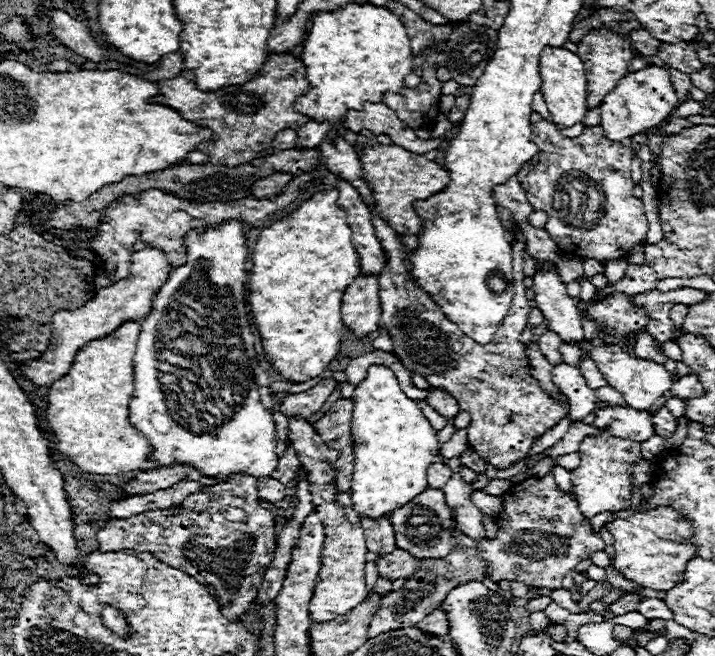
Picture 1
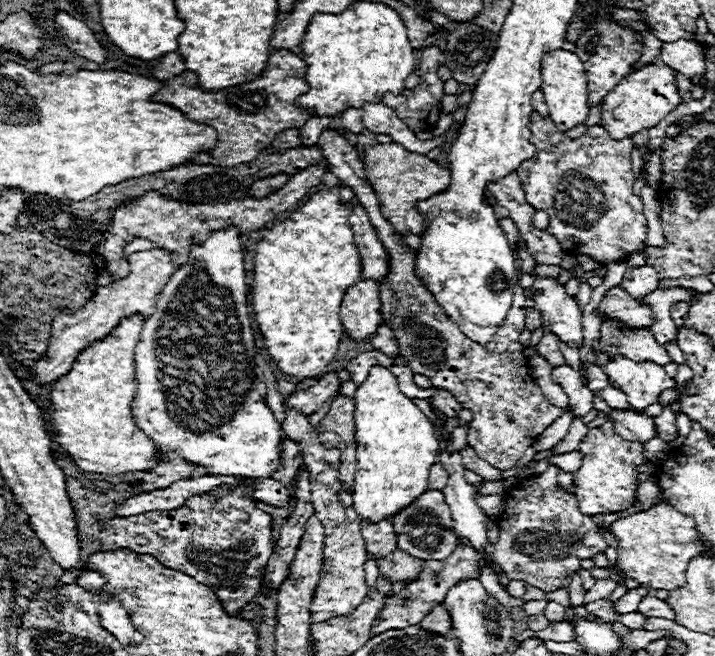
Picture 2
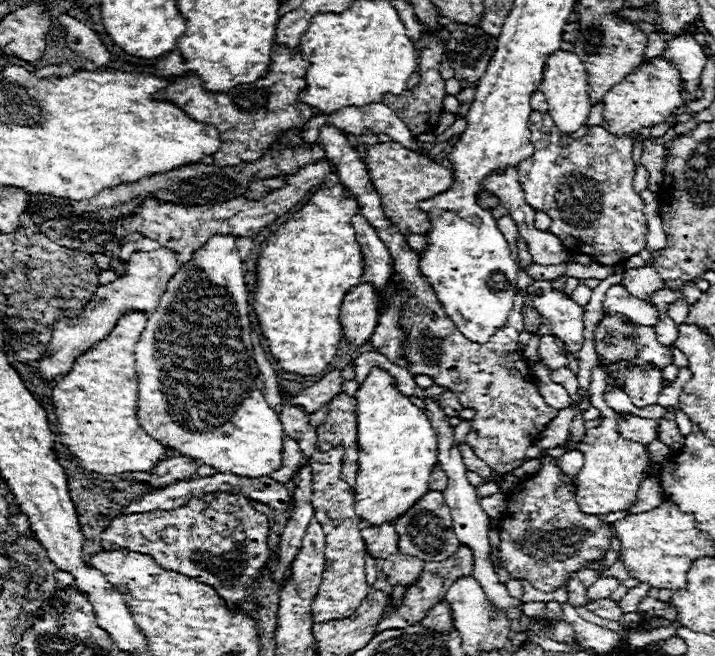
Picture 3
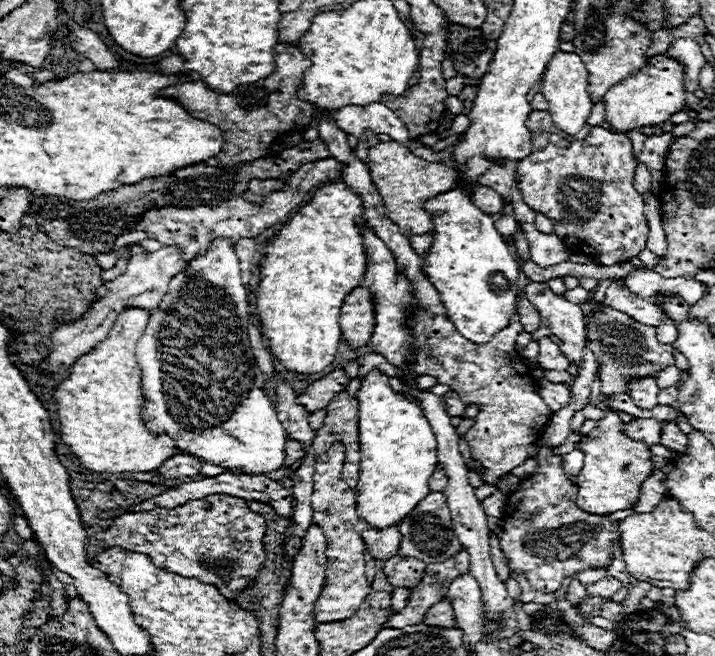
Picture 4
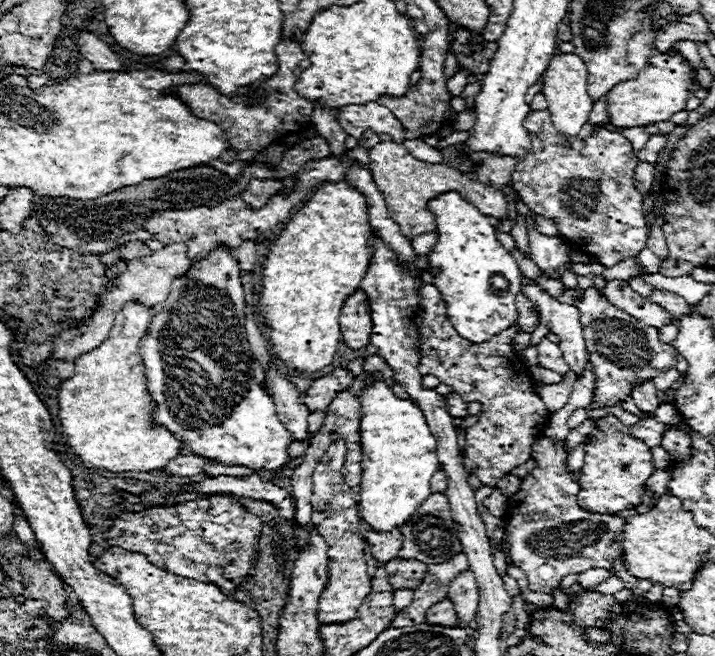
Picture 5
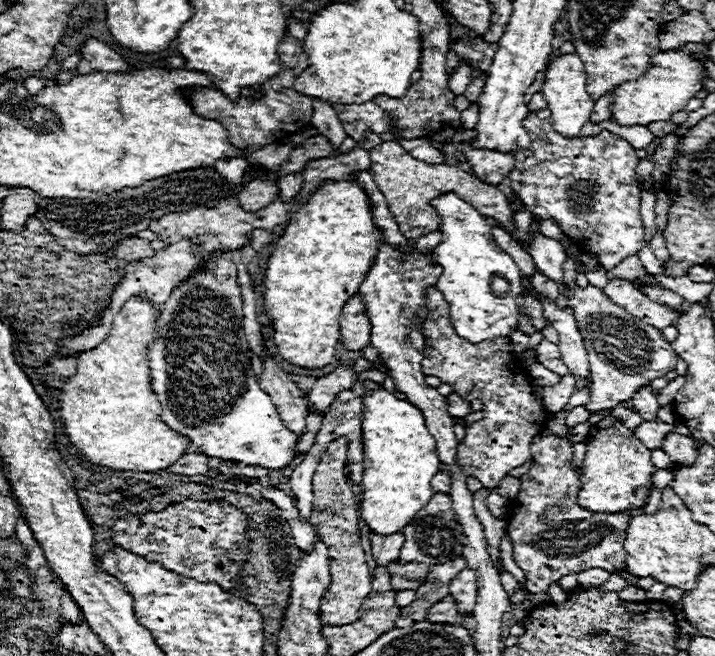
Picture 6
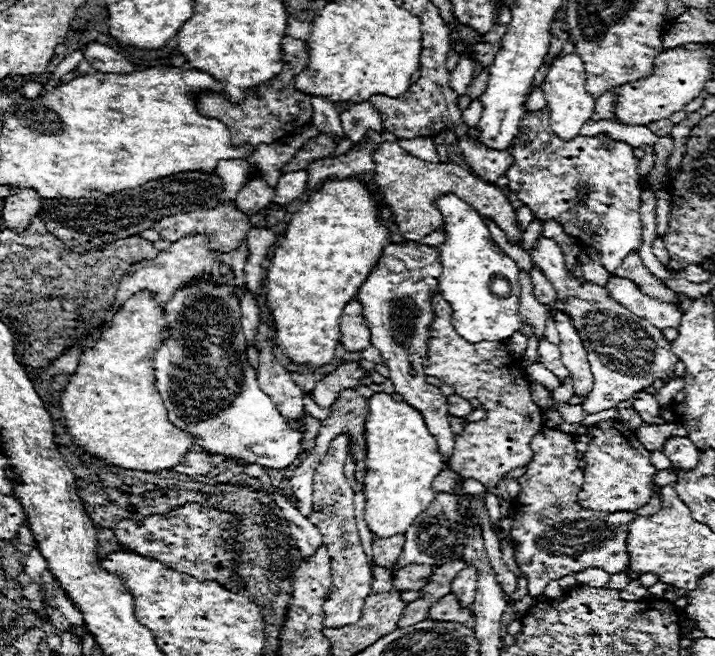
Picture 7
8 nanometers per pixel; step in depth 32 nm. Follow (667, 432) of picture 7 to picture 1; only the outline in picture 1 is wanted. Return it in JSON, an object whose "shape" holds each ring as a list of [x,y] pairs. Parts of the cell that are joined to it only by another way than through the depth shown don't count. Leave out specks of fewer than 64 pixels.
{"shape":[[[602,406],[594,410],[596,420],[592,426],[608,428],[612,436],[642,442],[654,436],[654,424],[648,412],[638,412],[630,406]]]}

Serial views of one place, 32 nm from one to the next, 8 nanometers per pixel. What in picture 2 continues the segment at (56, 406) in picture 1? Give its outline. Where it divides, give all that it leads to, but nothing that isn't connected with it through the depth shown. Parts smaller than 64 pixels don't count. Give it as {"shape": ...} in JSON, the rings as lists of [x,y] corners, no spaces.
{"shape":[[[130,316],[106,338],[82,350],[72,370],[54,382],[50,390],[50,426],[56,430],[58,444],[84,470],[94,474],[146,472],[158,448],[132,422],[132,400],[136,392],[134,346],[144,326],[142,316]]]}

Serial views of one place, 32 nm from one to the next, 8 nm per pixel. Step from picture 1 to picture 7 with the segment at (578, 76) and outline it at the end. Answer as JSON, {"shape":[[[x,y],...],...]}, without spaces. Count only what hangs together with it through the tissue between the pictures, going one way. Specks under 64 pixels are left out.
{"shape":[[[566,54],[566,56],[558,56],[550,62],[546,80],[540,88],[546,96],[546,104],[550,110],[550,128],[562,140],[576,138],[580,134],[580,128],[590,120],[590,116],[594,112],[596,100],[586,92],[584,86],[586,86],[586,72],[584,72],[584,64],[582,64],[580,56]]]}

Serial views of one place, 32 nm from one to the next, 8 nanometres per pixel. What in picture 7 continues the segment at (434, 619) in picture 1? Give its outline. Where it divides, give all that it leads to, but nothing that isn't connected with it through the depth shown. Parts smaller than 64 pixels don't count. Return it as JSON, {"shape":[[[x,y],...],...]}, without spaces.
{"shape":[[[446,594],[442,600],[438,600],[430,612],[428,612],[428,618],[430,620],[436,620],[436,622],[468,622],[472,618],[472,610],[468,608],[460,608],[458,600],[454,594]]]}

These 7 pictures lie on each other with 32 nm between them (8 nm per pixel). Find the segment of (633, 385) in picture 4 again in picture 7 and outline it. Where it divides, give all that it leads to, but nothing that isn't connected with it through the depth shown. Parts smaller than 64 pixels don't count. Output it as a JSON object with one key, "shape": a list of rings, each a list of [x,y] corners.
{"shape":[[[640,390],[636,396],[634,396],[634,406],[632,406],[640,418],[646,422],[646,424],[652,424],[654,418],[658,416],[658,410],[660,410],[660,404],[656,402],[654,394],[650,394],[648,390]]]}

